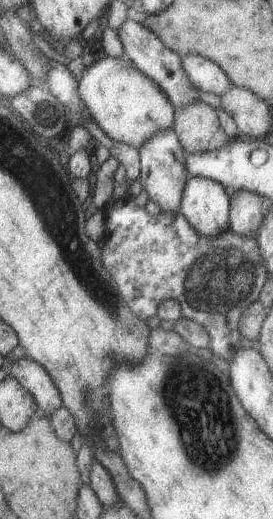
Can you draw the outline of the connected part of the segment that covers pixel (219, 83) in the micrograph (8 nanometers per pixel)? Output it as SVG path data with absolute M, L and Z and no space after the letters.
M196 54L180 57L180 65L192 87L201 92L209 92L221 96L232 84L227 75L210 60Z

